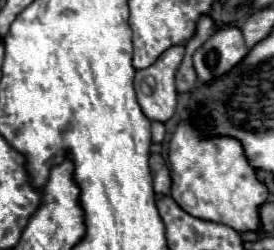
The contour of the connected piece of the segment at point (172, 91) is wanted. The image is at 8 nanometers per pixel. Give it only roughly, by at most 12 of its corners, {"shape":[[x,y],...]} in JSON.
{"shape":[[170,46],[136,70],[142,112],[166,122],[176,110],[174,76],[184,46]]}

